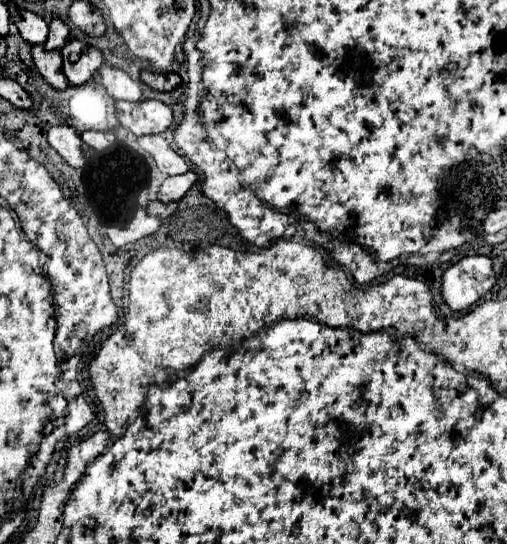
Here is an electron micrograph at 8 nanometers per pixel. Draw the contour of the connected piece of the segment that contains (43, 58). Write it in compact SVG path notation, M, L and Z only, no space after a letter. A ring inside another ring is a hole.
M33 46L31 54L39 74L47 80L47 84L51 84L55 90L65 90L69 86L67 76L63 74L63 60L59 52L45 52L43 46Z

